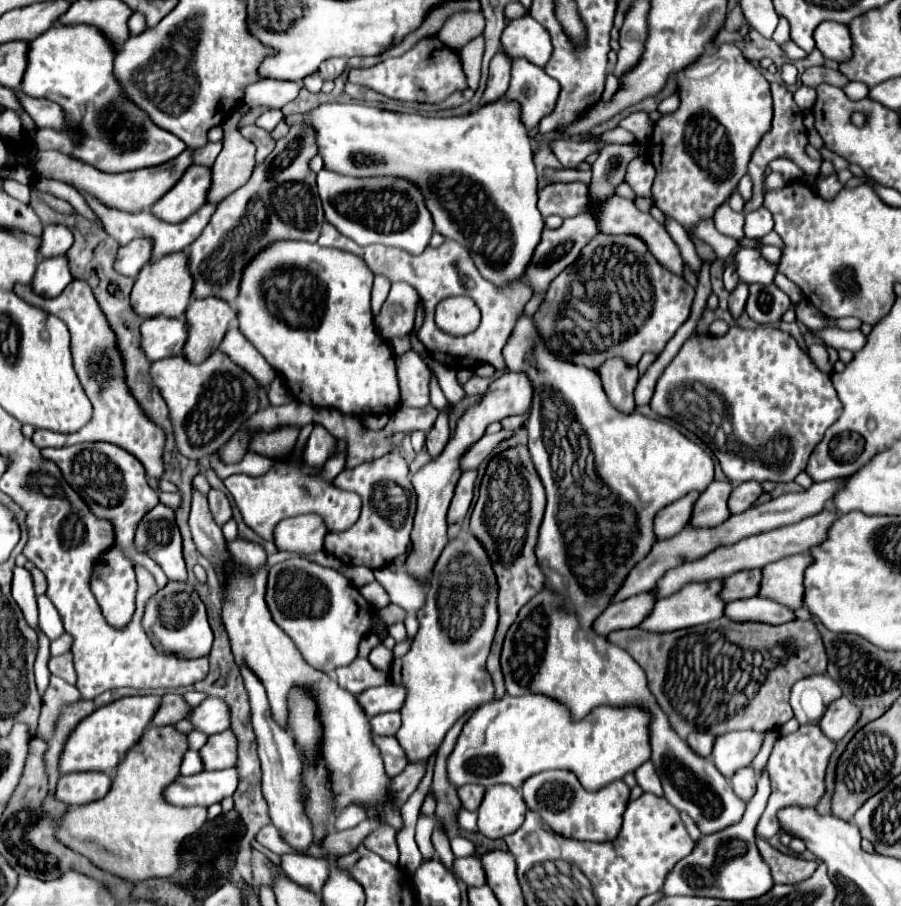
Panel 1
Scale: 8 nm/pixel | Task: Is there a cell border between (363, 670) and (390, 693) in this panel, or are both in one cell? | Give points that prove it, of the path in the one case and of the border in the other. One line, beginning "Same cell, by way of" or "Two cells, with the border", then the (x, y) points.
Two cells, with the border (357, 697), (360, 694), (362, 694), (362, 692), (365, 692), (370, 688), (377, 688), (378, 686), (383, 686), (384, 684), (387, 684), (392, 681)

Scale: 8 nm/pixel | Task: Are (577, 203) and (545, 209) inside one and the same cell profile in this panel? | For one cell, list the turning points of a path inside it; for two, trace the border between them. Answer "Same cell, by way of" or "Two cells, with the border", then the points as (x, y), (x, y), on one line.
Same cell, by way of (561, 207)

